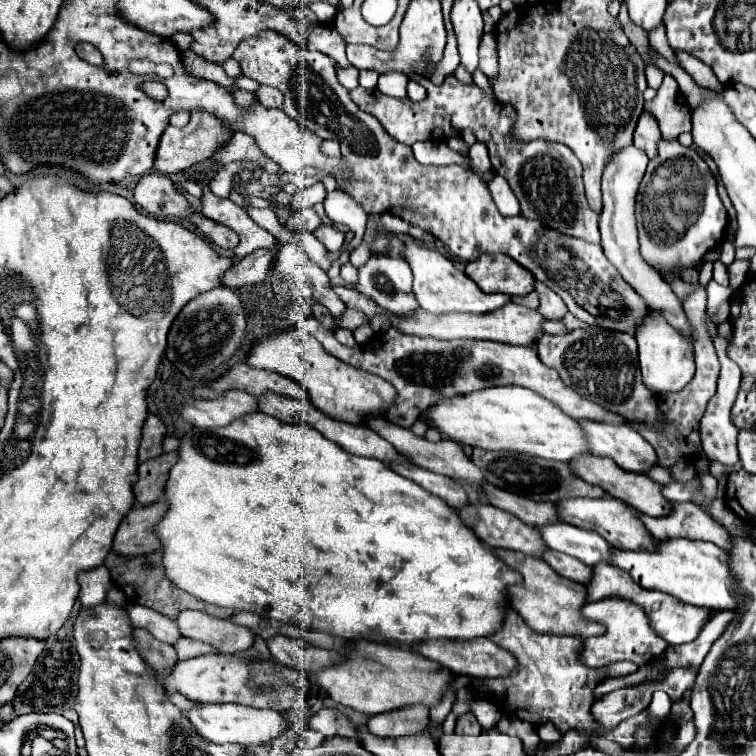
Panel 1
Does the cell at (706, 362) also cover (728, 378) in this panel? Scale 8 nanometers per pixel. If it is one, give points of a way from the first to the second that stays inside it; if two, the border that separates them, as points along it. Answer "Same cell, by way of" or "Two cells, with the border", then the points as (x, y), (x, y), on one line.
Two cells, with the border (701, 445), (700, 422), (711, 397), (716, 393), (720, 373), (720, 361), (717, 357), (713, 341)

